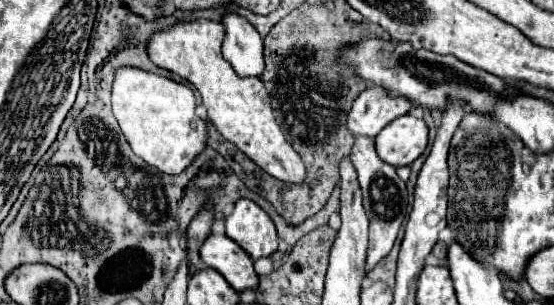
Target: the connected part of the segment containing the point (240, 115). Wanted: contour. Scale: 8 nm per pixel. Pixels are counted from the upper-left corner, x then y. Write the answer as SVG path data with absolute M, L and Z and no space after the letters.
M210 20L190 22L190 24L174 24L172 28L154 34L150 38L148 56L150 60L184 78L186 82L194 84L194 88L202 96L202 104L208 110L208 120L216 126L216 130L232 142L238 150L242 150L260 170L268 172L272 178L288 182L288 184L302 184L306 178L306 166L292 144L286 140L282 128L278 126L270 96L260 78L238 78L224 60L220 48L224 40L224 26Z

